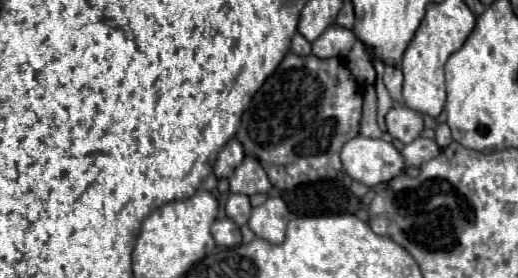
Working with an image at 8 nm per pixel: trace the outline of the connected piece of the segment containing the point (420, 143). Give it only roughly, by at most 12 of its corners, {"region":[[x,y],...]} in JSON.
{"region":[[416,138],[402,150],[404,170],[440,154],[434,140]]}

